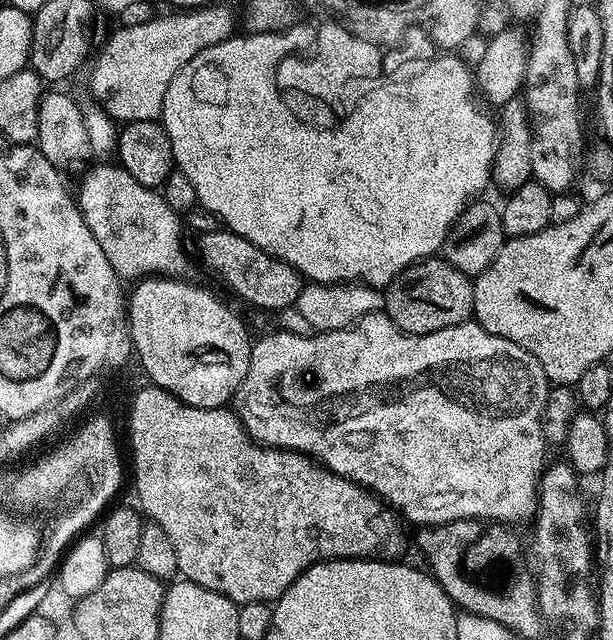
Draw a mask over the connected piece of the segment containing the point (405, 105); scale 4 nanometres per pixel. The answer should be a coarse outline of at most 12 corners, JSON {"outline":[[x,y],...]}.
{"outline":[[315,27],[168,84],[199,203],[314,284],[385,288],[491,181],[471,67],[314,134],[278,106]]}

